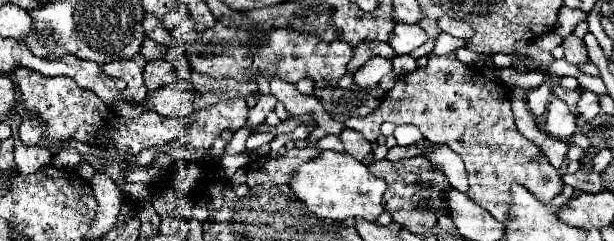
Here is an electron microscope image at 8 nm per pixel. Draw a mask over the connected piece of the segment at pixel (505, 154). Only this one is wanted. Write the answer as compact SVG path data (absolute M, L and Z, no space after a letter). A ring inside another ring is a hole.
M454 54L430 56L428 66L400 76L382 104L368 116L348 118L344 124L358 130L366 140L376 142L382 122L414 124L428 142L444 142L462 156L470 182L470 198L486 208L498 222L510 222L510 186L520 184L530 190L540 202L548 204L564 190L560 172L548 158L526 140L512 116L507 88L499 82L484 78L476 68L462 64ZM502 116L502 118L494 118Z

